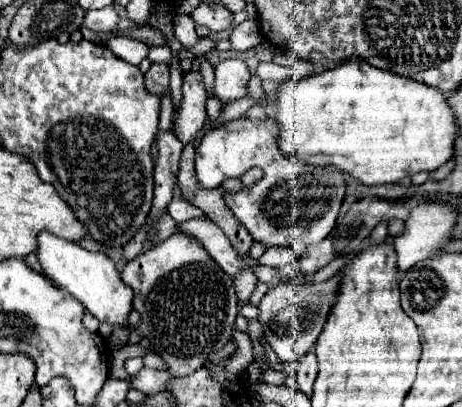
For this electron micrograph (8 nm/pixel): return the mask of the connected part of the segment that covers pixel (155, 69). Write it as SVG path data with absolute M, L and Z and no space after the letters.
M151 64L149 72L145 74L147 90L163 96L169 90L169 66L167 64Z

